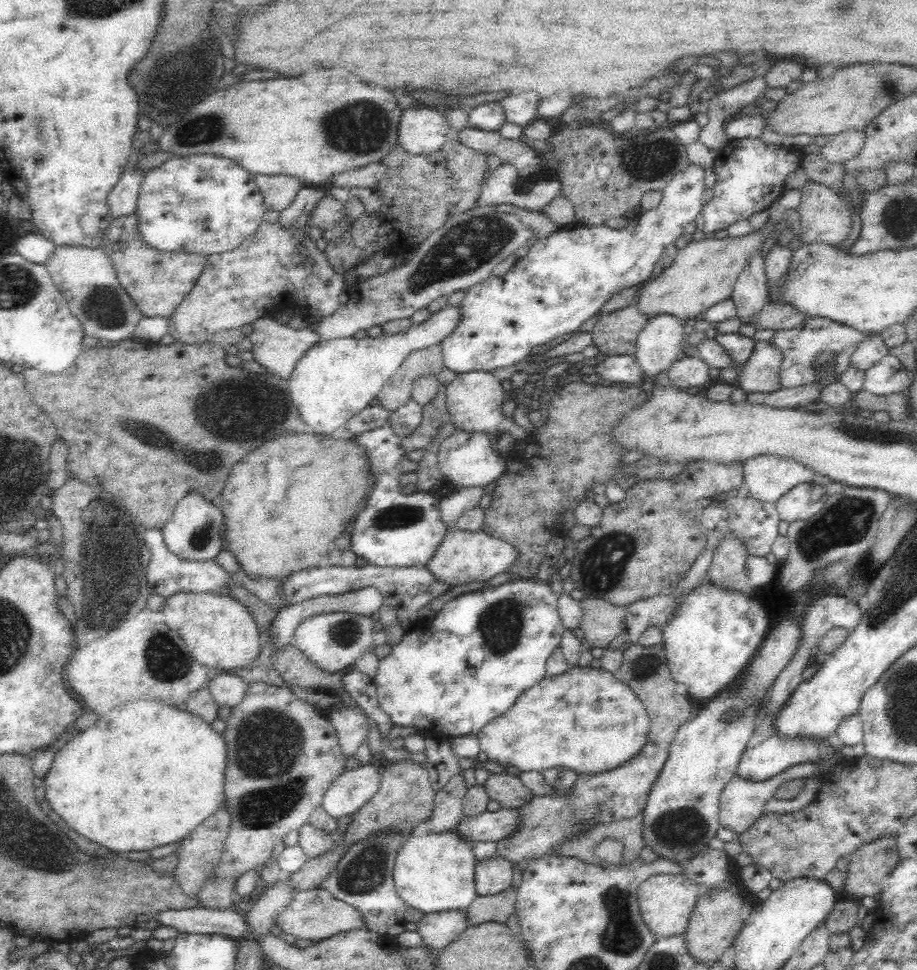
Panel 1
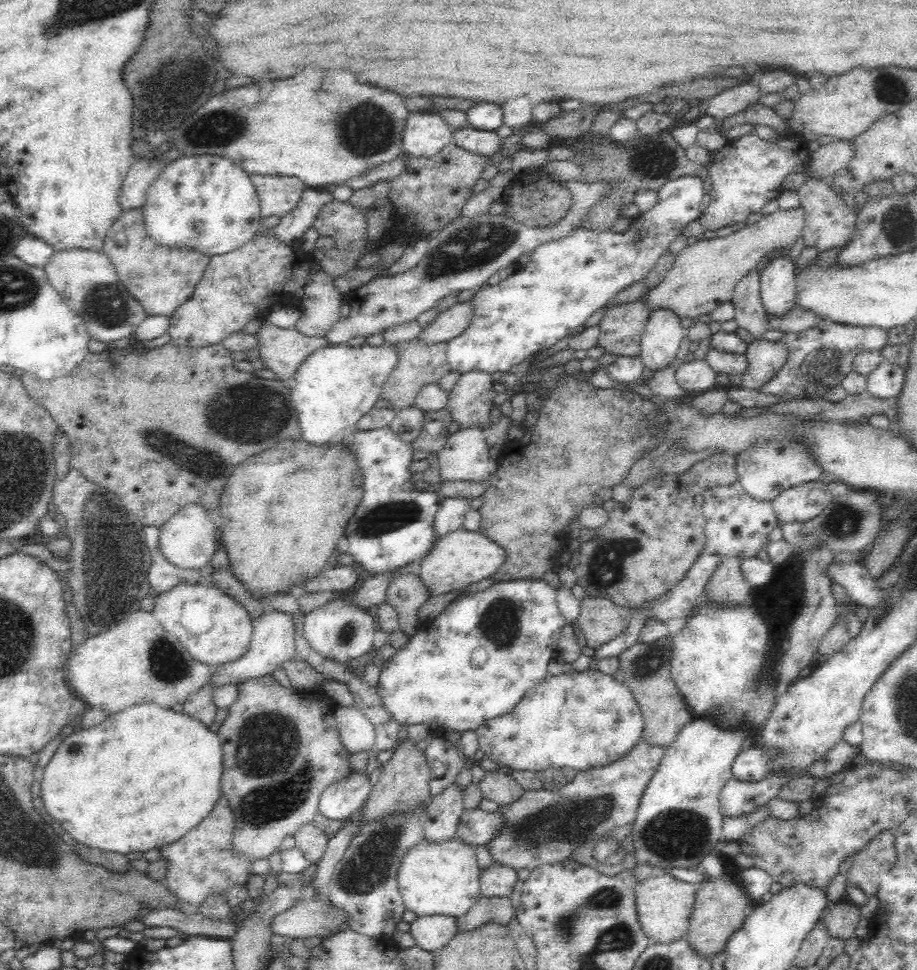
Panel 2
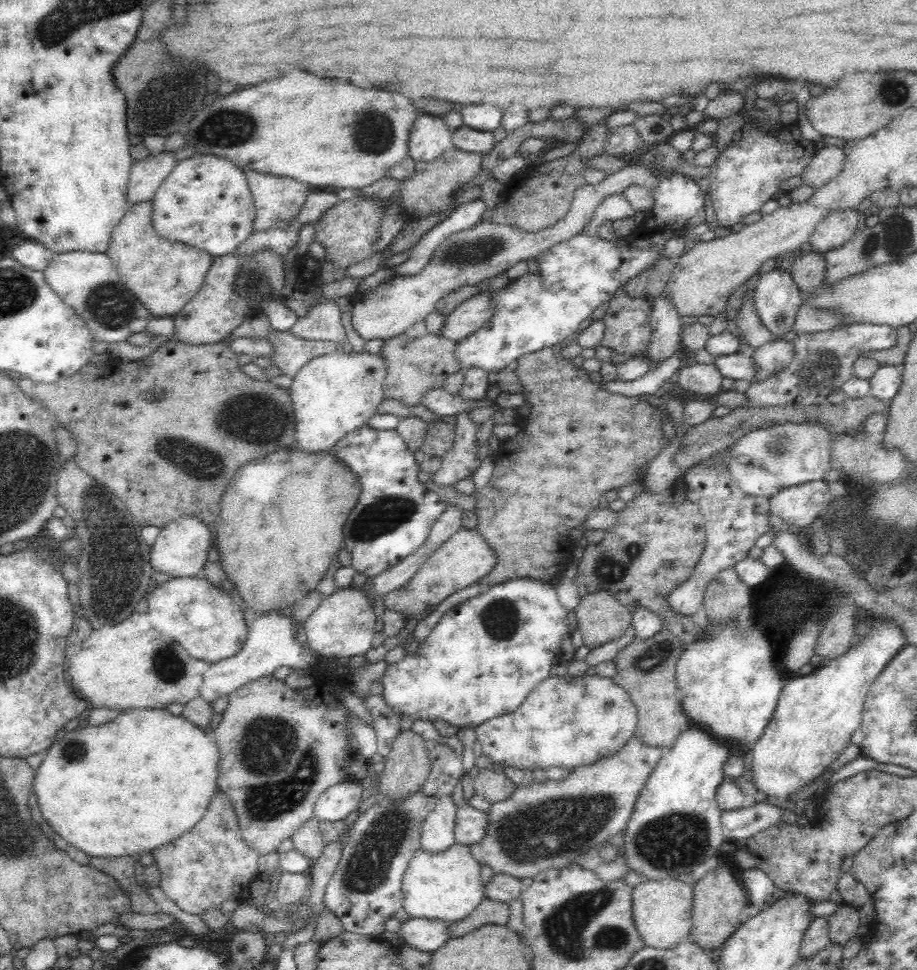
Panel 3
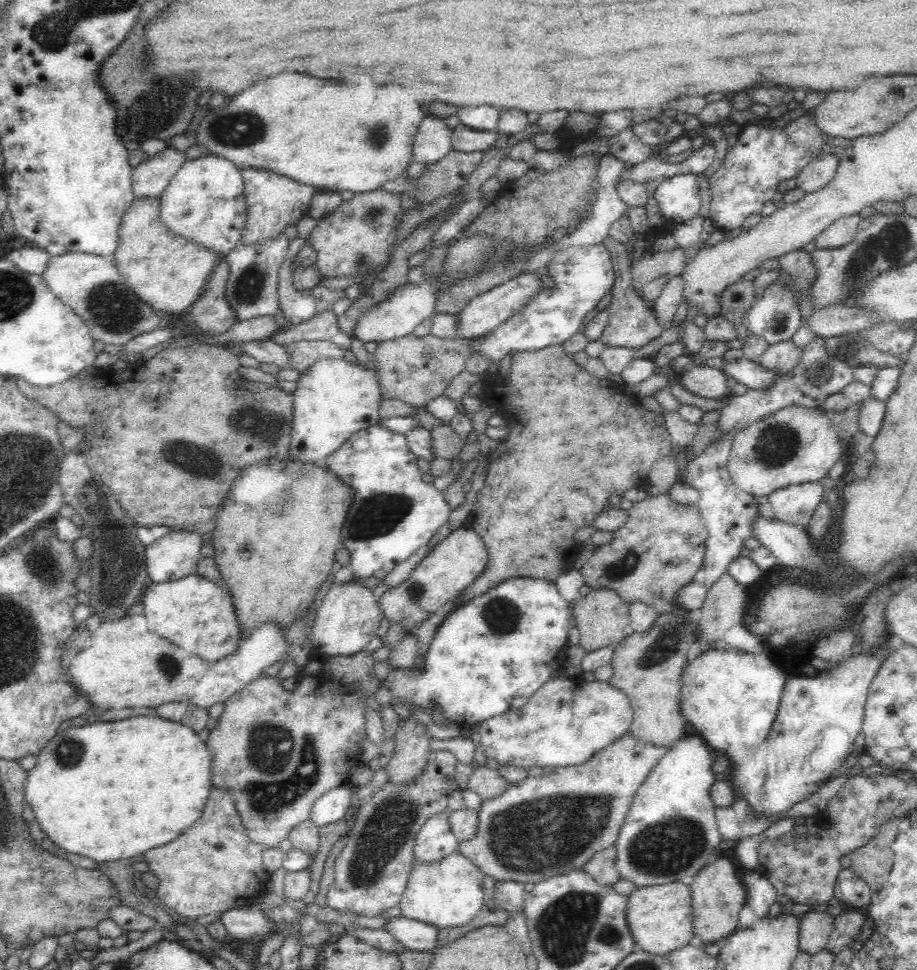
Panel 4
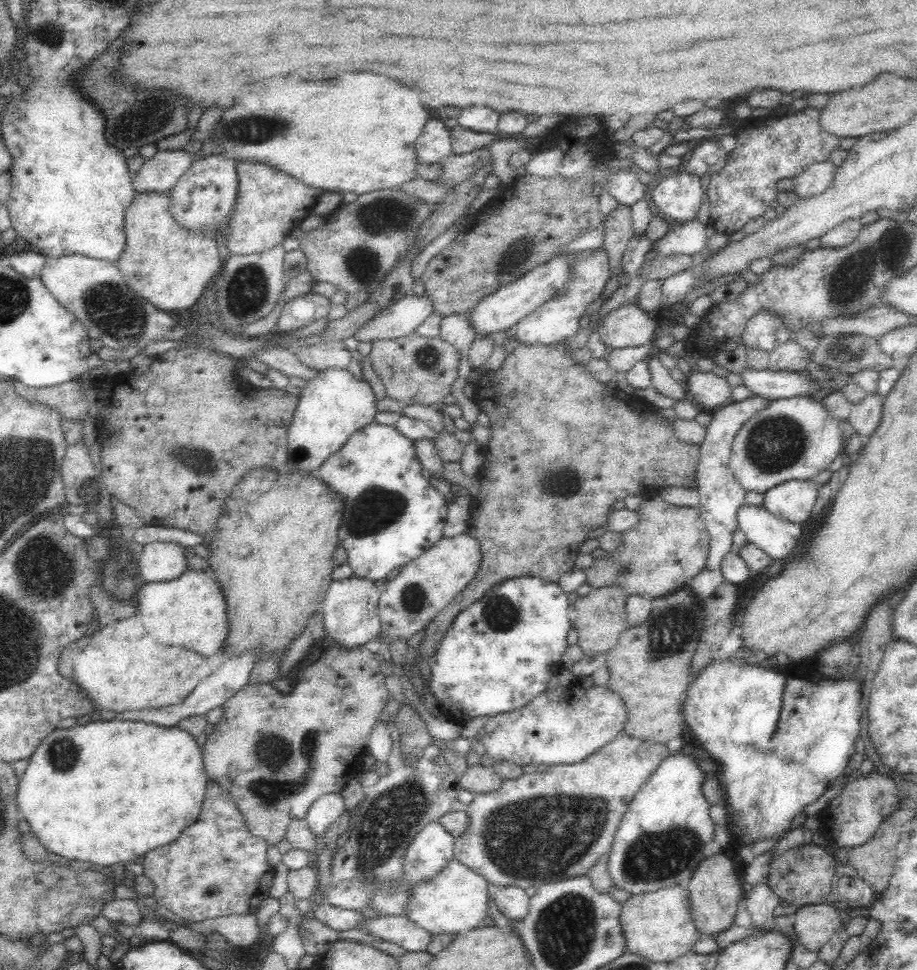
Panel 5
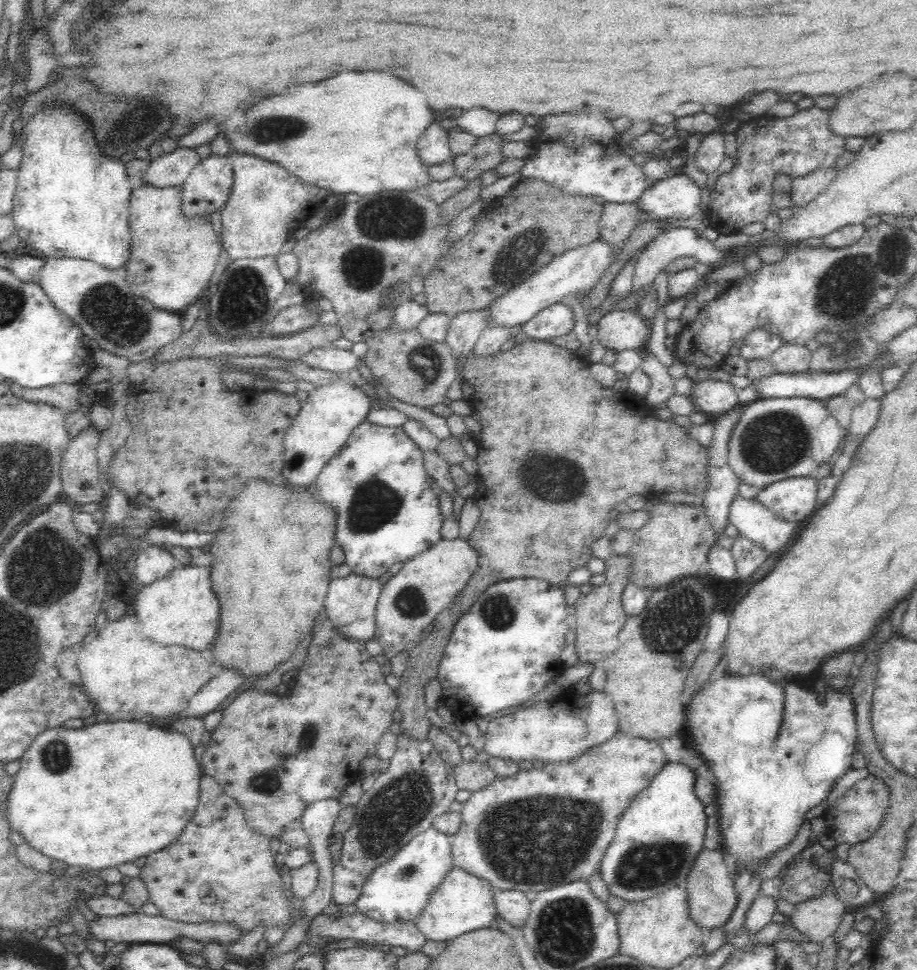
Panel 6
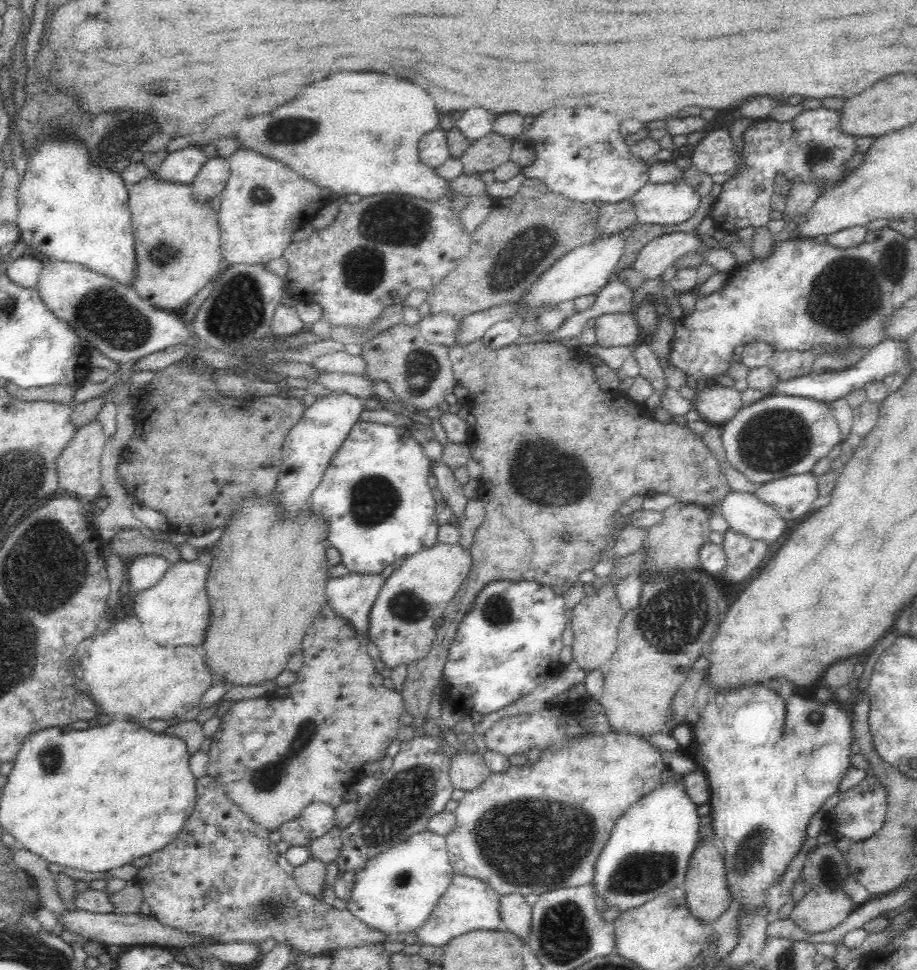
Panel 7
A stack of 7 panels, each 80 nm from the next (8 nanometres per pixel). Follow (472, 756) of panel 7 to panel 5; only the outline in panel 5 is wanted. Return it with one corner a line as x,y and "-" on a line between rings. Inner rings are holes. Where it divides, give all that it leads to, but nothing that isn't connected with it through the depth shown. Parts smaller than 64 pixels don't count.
475,759
471,760
470,767
462,774
458,774
461,789
471,793
488,793
497,790
503,779
492,767
482,766

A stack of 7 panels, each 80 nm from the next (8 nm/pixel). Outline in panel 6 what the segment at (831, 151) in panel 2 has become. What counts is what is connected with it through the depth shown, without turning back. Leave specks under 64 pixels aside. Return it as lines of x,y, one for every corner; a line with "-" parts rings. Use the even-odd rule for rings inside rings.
830,167
810,171
810,174
800,178
793,178
789,190
790,199
792,199
791,208
797,209
812,202
836,178
837,171
836,168

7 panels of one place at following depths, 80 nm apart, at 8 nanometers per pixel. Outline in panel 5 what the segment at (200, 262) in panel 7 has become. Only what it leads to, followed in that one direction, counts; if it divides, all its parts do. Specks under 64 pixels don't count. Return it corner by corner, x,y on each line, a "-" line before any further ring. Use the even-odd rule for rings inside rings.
171,189
165,192
148,190
137,192
125,214
126,246
117,267
124,276
127,286
138,296
165,312
186,310
193,306
204,290
222,270
216,240
212,232
188,230
180,226
171,213

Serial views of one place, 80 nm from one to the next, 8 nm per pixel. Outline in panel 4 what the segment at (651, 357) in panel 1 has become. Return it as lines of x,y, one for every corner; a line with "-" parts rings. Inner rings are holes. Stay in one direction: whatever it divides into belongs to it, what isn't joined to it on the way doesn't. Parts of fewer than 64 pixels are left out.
681,275
669,278
669,282
664,286
660,298
652,306
654,317
663,328
670,328
673,323
674,314
679,308
679,304
684,299
684,279

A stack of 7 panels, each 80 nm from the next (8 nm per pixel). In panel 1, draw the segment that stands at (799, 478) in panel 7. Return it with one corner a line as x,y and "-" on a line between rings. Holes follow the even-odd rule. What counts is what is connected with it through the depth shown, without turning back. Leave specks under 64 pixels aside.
814,482
802,483
776,500
776,509
784,522
806,520
815,515
827,501
825,487

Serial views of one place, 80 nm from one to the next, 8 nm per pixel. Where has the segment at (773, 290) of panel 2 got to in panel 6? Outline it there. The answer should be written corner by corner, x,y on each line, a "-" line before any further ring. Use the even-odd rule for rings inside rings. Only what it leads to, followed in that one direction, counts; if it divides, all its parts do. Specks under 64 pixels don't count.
762,327
753,328
747,338
739,343
740,356
747,362
769,359
783,345
783,341
776,334
771,334

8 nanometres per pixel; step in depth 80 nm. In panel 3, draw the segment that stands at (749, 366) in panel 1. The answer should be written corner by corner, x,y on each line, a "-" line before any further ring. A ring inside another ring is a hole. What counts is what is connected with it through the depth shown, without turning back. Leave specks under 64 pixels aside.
784,339
773,340
768,342
766,346
758,348
756,352
750,354
758,367
755,378
762,381
782,372
782,370
788,368
794,354
794,345

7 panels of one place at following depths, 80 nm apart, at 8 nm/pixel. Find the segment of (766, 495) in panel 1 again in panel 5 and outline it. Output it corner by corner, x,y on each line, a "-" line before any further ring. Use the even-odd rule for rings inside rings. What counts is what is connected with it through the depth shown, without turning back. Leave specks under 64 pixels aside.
795,396
792,398
770,400
769,406
742,425
736,432
729,457
729,467
738,479
740,486
746,490
754,490
764,494
773,486
789,480
808,480
833,464
834,458
844,450
845,438
841,433
839,422
826,411
821,401
811,396

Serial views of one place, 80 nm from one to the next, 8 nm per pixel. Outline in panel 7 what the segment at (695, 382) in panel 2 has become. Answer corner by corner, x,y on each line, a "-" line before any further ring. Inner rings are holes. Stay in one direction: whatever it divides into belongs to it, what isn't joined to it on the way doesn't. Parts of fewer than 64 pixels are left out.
716,385
696,394
693,409
708,426
723,426
742,410
741,392
734,387

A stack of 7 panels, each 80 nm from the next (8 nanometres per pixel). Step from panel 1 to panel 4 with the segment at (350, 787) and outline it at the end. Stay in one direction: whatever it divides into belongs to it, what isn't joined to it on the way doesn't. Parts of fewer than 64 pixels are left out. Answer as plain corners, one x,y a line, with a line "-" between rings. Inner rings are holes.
347,783
328,790
313,804
309,820
312,820
312,823
318,828
338,822
338,820
345,818
348,806
353,799

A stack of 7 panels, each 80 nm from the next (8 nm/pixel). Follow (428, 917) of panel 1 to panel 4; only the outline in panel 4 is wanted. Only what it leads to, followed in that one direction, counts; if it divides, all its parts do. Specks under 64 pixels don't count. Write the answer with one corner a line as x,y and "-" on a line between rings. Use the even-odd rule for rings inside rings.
402,915
387,918
383,930
408,950
432,952
438,940
438,928

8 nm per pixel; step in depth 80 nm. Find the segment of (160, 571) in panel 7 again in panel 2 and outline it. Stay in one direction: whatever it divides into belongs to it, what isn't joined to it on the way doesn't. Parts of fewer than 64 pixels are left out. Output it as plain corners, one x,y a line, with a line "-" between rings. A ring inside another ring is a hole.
190,503
182,507
158,528
158,549
168,563
179,569
204,570
209,567
209,561
216,549
216,532
219,531
216,514
208,514
208,509
198,503

